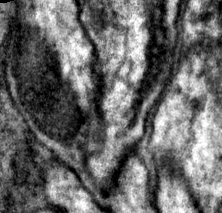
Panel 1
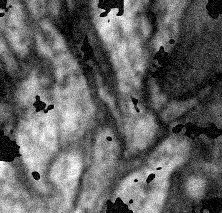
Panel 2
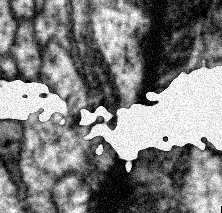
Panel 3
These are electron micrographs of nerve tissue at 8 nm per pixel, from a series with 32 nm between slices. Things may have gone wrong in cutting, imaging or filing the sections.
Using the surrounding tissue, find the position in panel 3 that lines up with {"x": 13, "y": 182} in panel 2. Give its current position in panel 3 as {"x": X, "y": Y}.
{"x": 10, "y": 199}

